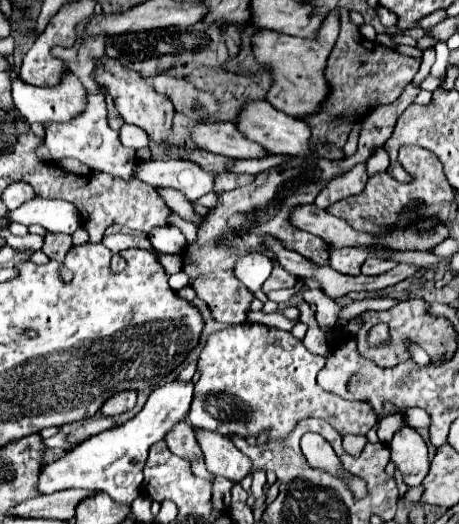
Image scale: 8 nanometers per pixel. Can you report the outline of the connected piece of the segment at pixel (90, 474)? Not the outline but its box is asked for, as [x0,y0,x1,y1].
[36,380,194,504]

